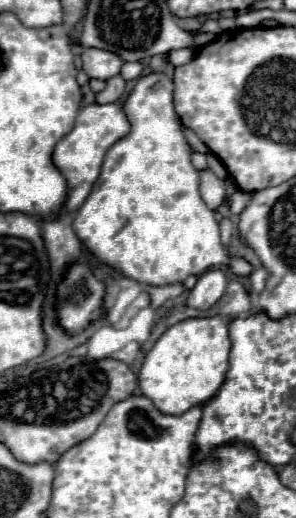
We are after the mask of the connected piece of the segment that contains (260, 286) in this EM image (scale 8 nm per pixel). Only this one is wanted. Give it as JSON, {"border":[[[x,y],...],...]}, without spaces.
{"border":[[[258,268],[258,270],[254,270],[254,272],[252,272],[252,276],[250,276],[250,288],[252,288],[252,292],[260,294],[260,292],[264,290],[266,276],[268,276],[268,272],[266,272],[264,268]]]}

